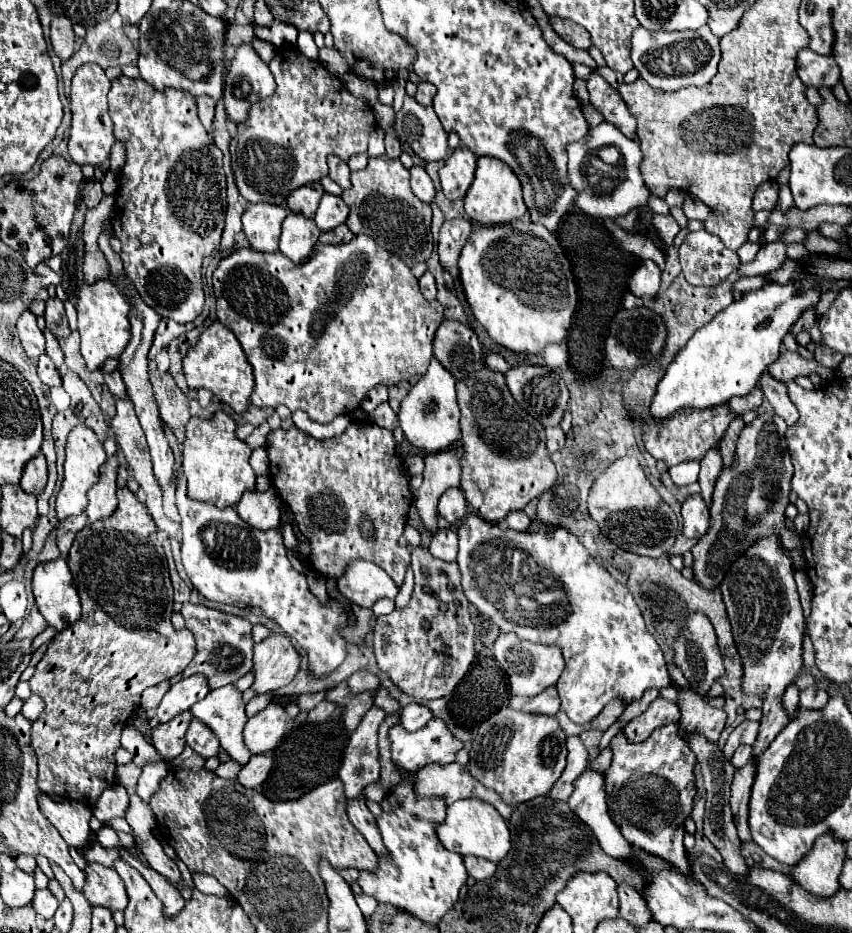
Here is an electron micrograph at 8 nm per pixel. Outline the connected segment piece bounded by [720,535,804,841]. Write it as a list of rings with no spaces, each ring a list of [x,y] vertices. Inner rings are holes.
[[[770,535],[754,541],[734,561],[720,589],[732,623],[734,641],[744,661],[742,691],[746,695],[758,695],[764,699],[758,737],[752,745],[752,759],[744,767],[736,769],[732,781],[732,797],[730,797],[730,807],[732,807],[738,835],[742,841],[748,841],[750,839],[748,801],[750,801],[750,787],[756,777],[756,761],[770,747],[770,743],[780,733],[780,729],[786,727],[786,721],[790,721],[790,717],[784,713],[780,697],[802,669],[804,615],[798,601],[790,559],[784,553],[778,535]]]

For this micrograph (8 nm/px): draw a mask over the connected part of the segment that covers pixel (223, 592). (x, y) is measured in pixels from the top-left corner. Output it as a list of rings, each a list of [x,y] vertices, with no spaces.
[[[182,473],[176,485],[176,507],[182,517],[182,565],[200,595],[208,601],[236,607],[238,601],[260,607],[286,635],[298,641],[316,677],[334,671],[346,659],[346,641],[336,631],[346,625],[348,617],[344,607],[338,601],[330,601],[330,605],[316,601],[308,591],[306,577],[292,569],[278,529],[258,531],[244,523],[232,507],[218,509],[216,505],[190,499]]]

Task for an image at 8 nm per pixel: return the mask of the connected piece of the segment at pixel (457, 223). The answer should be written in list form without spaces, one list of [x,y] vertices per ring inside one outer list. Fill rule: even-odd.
[[[452,219],[444,221],[440,227],[437,241],[437,253],[440,257],[440,265],[444,271],[448,271],[454,279],[458,279],[458,257],[460,251],[472,233],[472,223],[468,219]]]

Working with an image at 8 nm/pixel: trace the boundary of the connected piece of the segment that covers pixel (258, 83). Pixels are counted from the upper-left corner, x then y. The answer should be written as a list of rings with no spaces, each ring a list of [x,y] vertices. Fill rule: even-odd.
[[[244,43],[236,49],[232,57],[226,87],[224,87],[224,105],[226,115],[234,123],[244,121],[250,105],[258,99],[272,95],[276,89],[274,77],[268,65],[258,57],[252,43]]]

